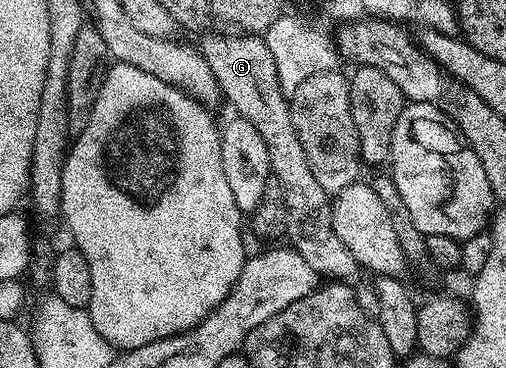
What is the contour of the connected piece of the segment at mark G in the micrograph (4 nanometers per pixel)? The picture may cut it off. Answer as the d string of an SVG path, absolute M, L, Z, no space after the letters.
M242 33L223 34L227 35L204 34L201 54L209 69L213 69L213 77L217 77L222 98L228 99L235 106L234 114L255 126L257 133L261 133L265 141L272 176L280 182L284 191L287 210L285 235L287 239L291 238L291 250L301 253L305 265L309 265L309 269L313 269L321 277L331 281L351 281L355 274L360 274L361 268L355 262L353 253L345 249L341 237L333 233L332 196L325 189L321 189L317 177L313 177L313 169L309 169L305 149L301 149L301 137L297 137L297 129L293 125L291 104L279 88L273 57L267 52L262 38Z

